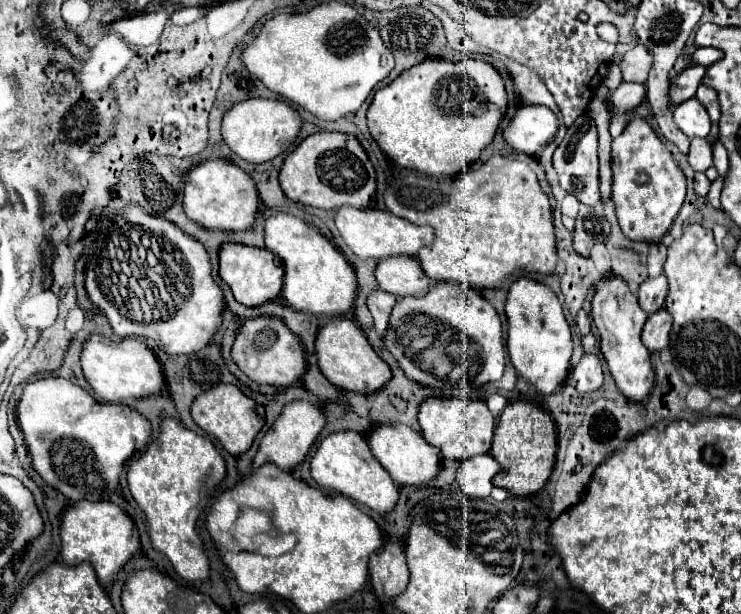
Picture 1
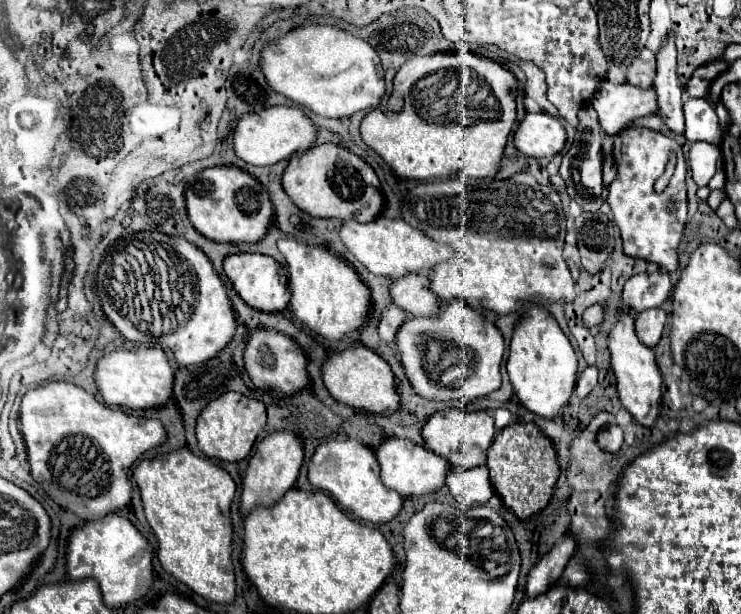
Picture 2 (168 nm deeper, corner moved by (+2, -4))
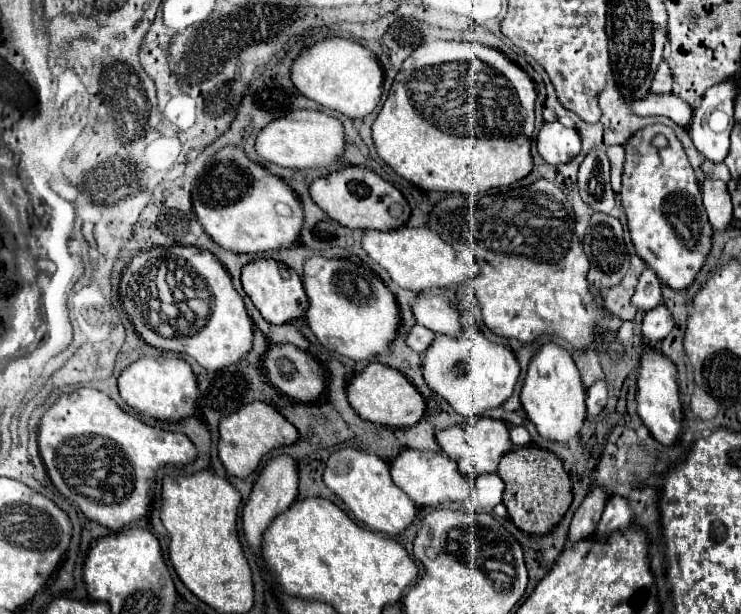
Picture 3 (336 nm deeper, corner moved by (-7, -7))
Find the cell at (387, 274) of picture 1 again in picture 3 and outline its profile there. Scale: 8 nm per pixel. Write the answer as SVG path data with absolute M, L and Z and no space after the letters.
M427 289L419 293L413 313L419 325L439 335L459 335L463 329L453 289Z

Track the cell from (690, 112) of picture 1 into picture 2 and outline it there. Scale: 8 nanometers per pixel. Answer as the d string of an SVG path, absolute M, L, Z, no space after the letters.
M690 98L684 102L684 116L686 116L686 140L688 142L710 142L720 146L720 126L714 106L706 98Z

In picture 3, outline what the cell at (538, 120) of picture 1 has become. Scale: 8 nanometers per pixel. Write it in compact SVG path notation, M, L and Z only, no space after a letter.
M553 121L553 123L545 123L543 129L539 131L537 149L541 157L551 165L569 163L573 157L579 155L581 139L575 129L569 129L559 121Z

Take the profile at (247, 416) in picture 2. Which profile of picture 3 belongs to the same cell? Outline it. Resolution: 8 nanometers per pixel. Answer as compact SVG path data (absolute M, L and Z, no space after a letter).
M261 401L249 403L237 413L231 413L229 417L225 417L219 425L219 433L221 433L219 459L223 461L227 473L239 479L249 477L259 467L263 455L267 455L269 451L285 447L285 445L293 445L299 441L299 431L283 415L279 415L273 407Z

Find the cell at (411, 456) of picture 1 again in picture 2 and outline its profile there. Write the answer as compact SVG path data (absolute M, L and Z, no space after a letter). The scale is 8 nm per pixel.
M386 438L376 450L374 450L380 470L382 470L382 482L396 490L400 496L422 496L428 492L436 492L444 486L444 478L448 474L448 462L442 456L436 456L428 448L414 444L410 440L402 438Z

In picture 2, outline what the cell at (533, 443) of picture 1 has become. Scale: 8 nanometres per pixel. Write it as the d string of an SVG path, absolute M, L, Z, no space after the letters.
M514 422L506 430L502 428L488 450L486 464L490 470L490 482L494 484L498 496L518 518L528 518L530 514L542 510L548 504L552 488L560 476L552 440L534 422Z

